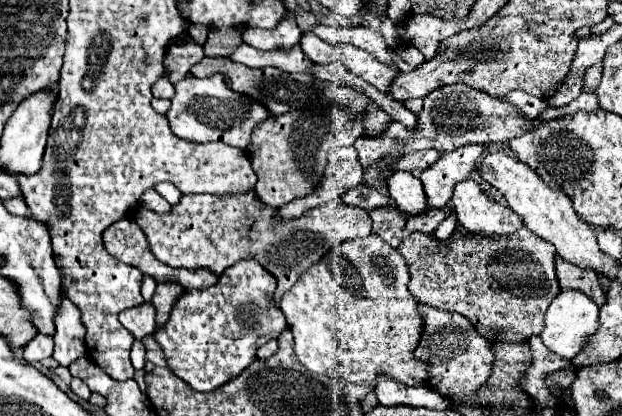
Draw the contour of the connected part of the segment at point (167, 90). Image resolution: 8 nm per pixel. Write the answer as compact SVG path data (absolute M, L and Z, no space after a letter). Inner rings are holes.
M160 77L154 85L152 85L152 95L154 97L162 97L162 99L170 99L174 95L174 85L166 79L166 77Z

